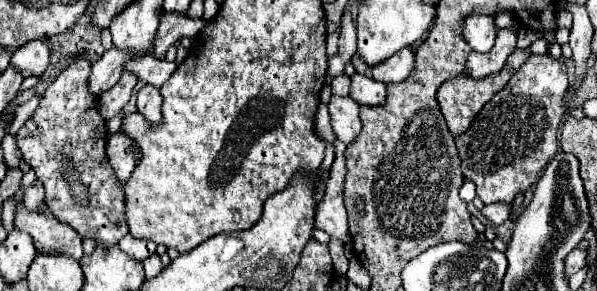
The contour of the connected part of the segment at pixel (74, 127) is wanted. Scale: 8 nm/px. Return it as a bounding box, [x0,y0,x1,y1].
[18,58,128,248]

